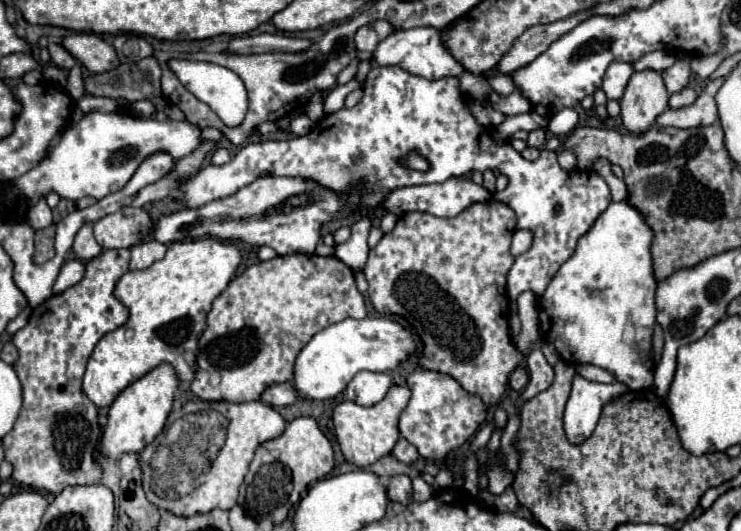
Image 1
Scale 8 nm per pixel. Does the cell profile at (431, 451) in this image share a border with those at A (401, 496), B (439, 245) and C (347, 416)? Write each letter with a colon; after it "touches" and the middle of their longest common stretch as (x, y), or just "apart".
A: apart
B: touches (458, 382)
C: touches (404, 407)

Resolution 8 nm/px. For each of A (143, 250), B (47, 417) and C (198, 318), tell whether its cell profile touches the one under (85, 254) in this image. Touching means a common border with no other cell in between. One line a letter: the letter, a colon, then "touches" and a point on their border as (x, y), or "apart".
A: apart
B: touches (94, 257)
C: apart

